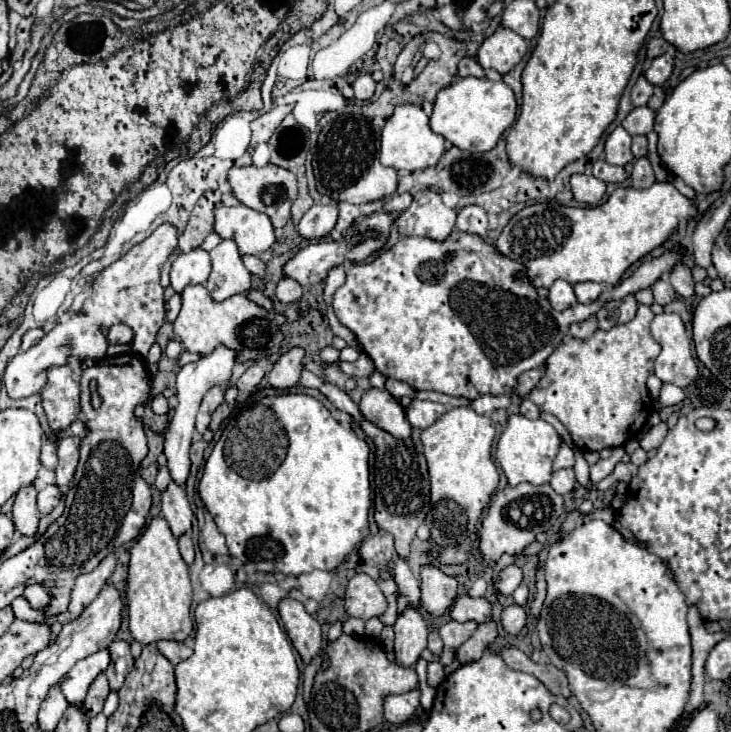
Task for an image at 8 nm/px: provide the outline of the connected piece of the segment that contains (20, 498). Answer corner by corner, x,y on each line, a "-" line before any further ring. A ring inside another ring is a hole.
33,486
21,488
15,496
13,504
13,524
23,536
35,536
37,534
37,524
39,524
39,510
35,504
37,490

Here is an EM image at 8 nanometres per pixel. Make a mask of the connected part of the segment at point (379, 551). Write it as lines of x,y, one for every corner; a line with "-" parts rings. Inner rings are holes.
379,530
373,538
363,540
359,552
361,552
363,562
373,562
375,566
385,568
393,560
393,554
395,554
393,536
387,530

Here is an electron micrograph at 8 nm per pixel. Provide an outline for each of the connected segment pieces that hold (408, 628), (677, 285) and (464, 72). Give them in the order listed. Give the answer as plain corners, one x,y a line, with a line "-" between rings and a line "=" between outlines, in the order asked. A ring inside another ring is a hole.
405,610
395,622
395,662
413,668
419,654
427,648
427,624
419,610
=
677,264
669,274
669,282
681,298
691,298
695,294
695,282
691,270
685,264
=
463,58
461,62
459,62
459,68
457,68
457,76
461,76
461,78
465,78
465,76
475,76
475,78
483,78
485,76
485,70
477,64
477,60
475,58

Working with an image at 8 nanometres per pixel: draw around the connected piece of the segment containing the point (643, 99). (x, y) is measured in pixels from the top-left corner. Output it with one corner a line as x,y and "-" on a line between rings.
639,76
639,80
635,82
635,86
631,90
633,106
647,106
647,100
651,98
651,94
653,94
653,86
643,76

